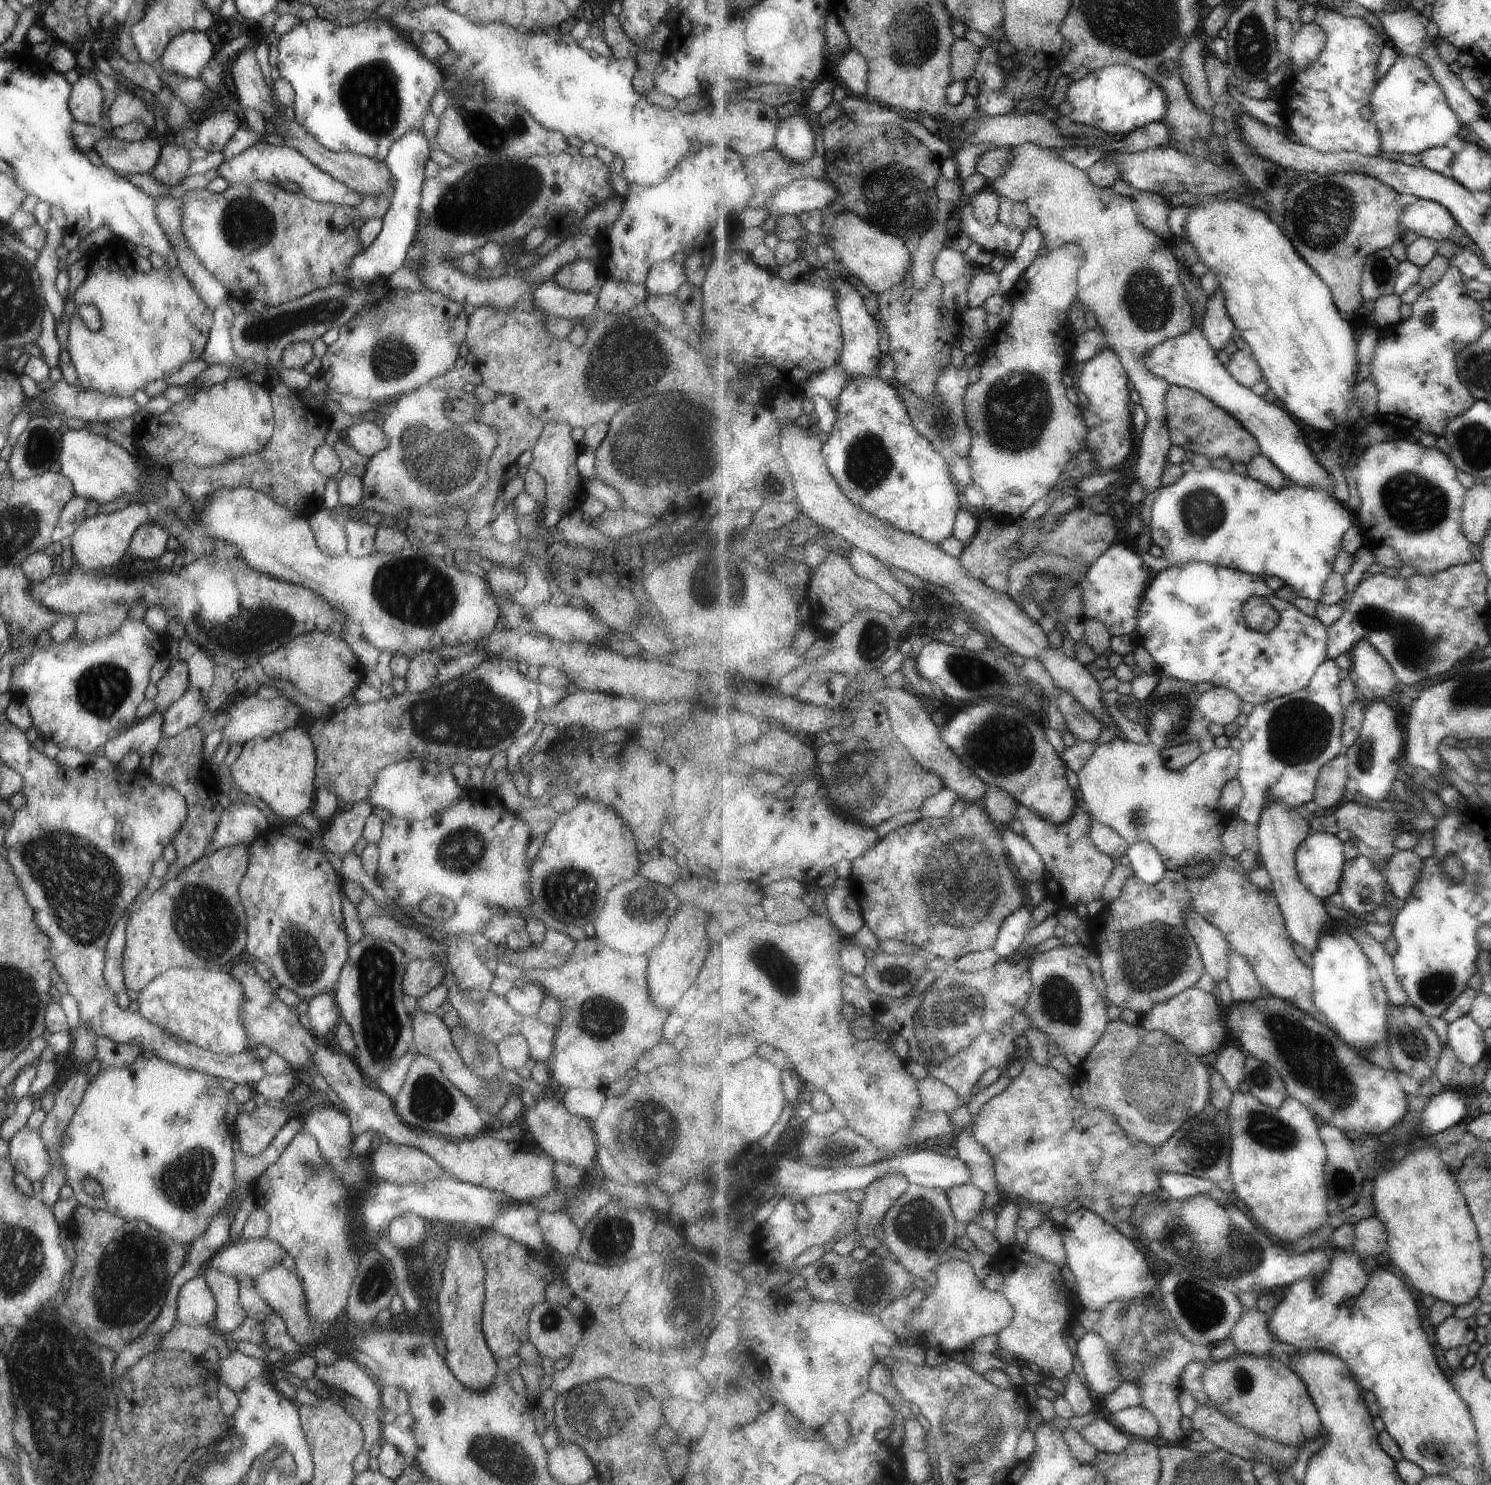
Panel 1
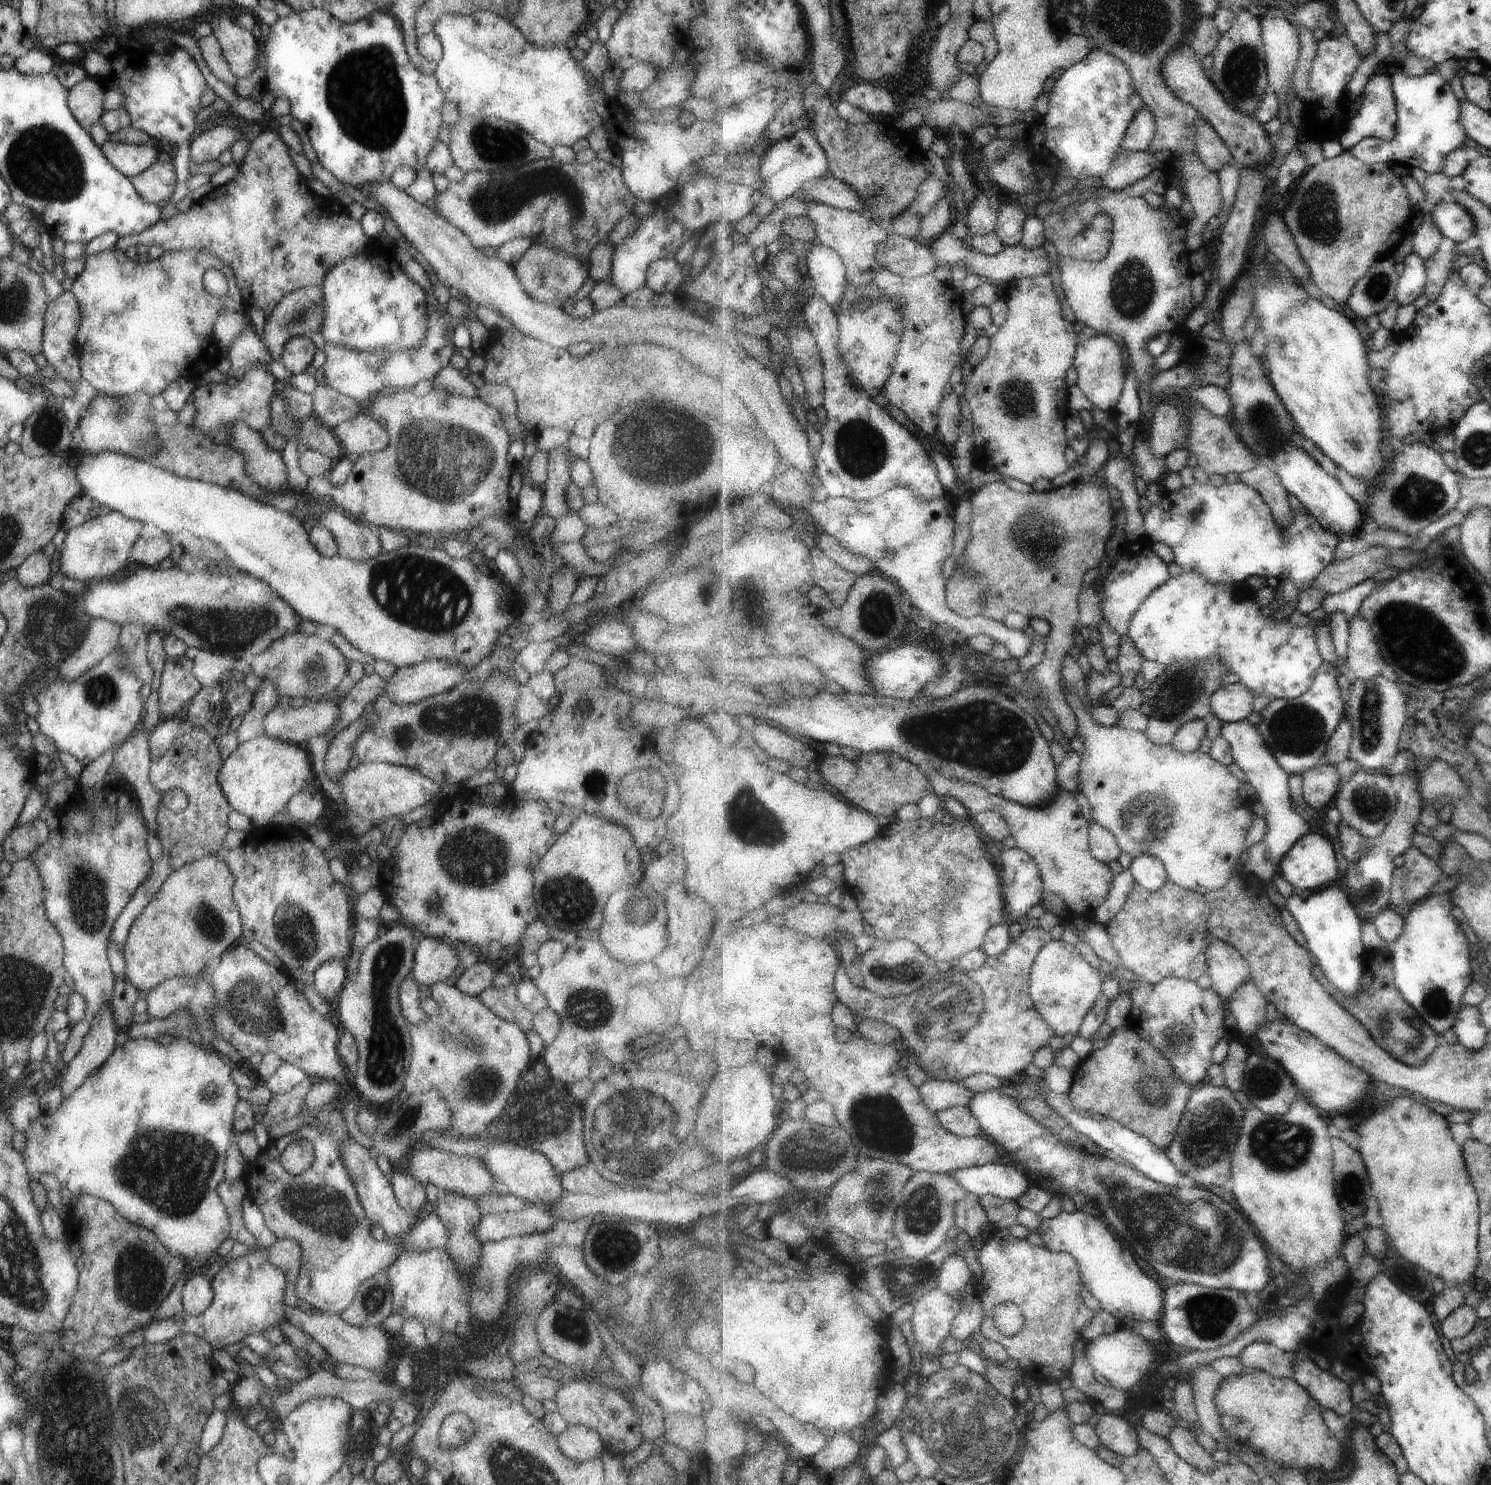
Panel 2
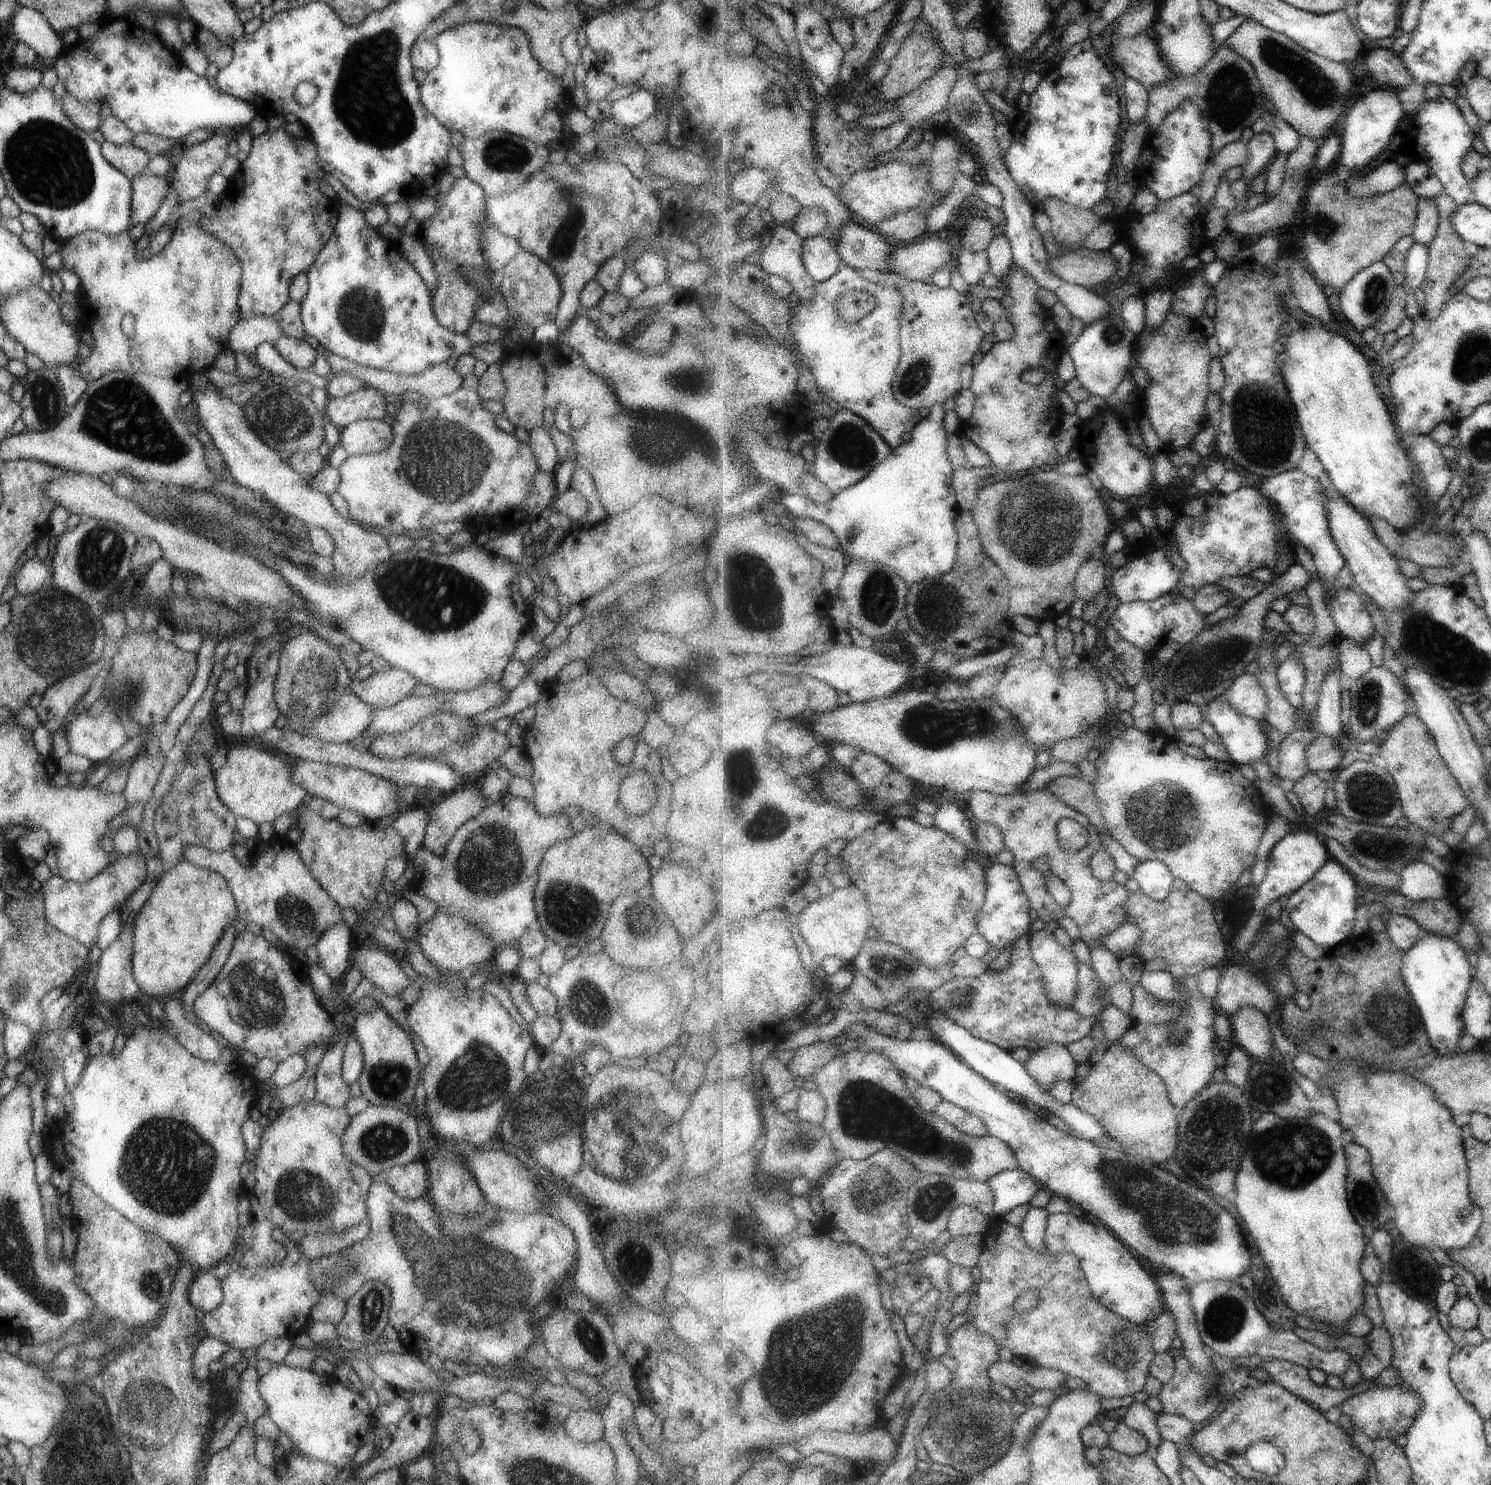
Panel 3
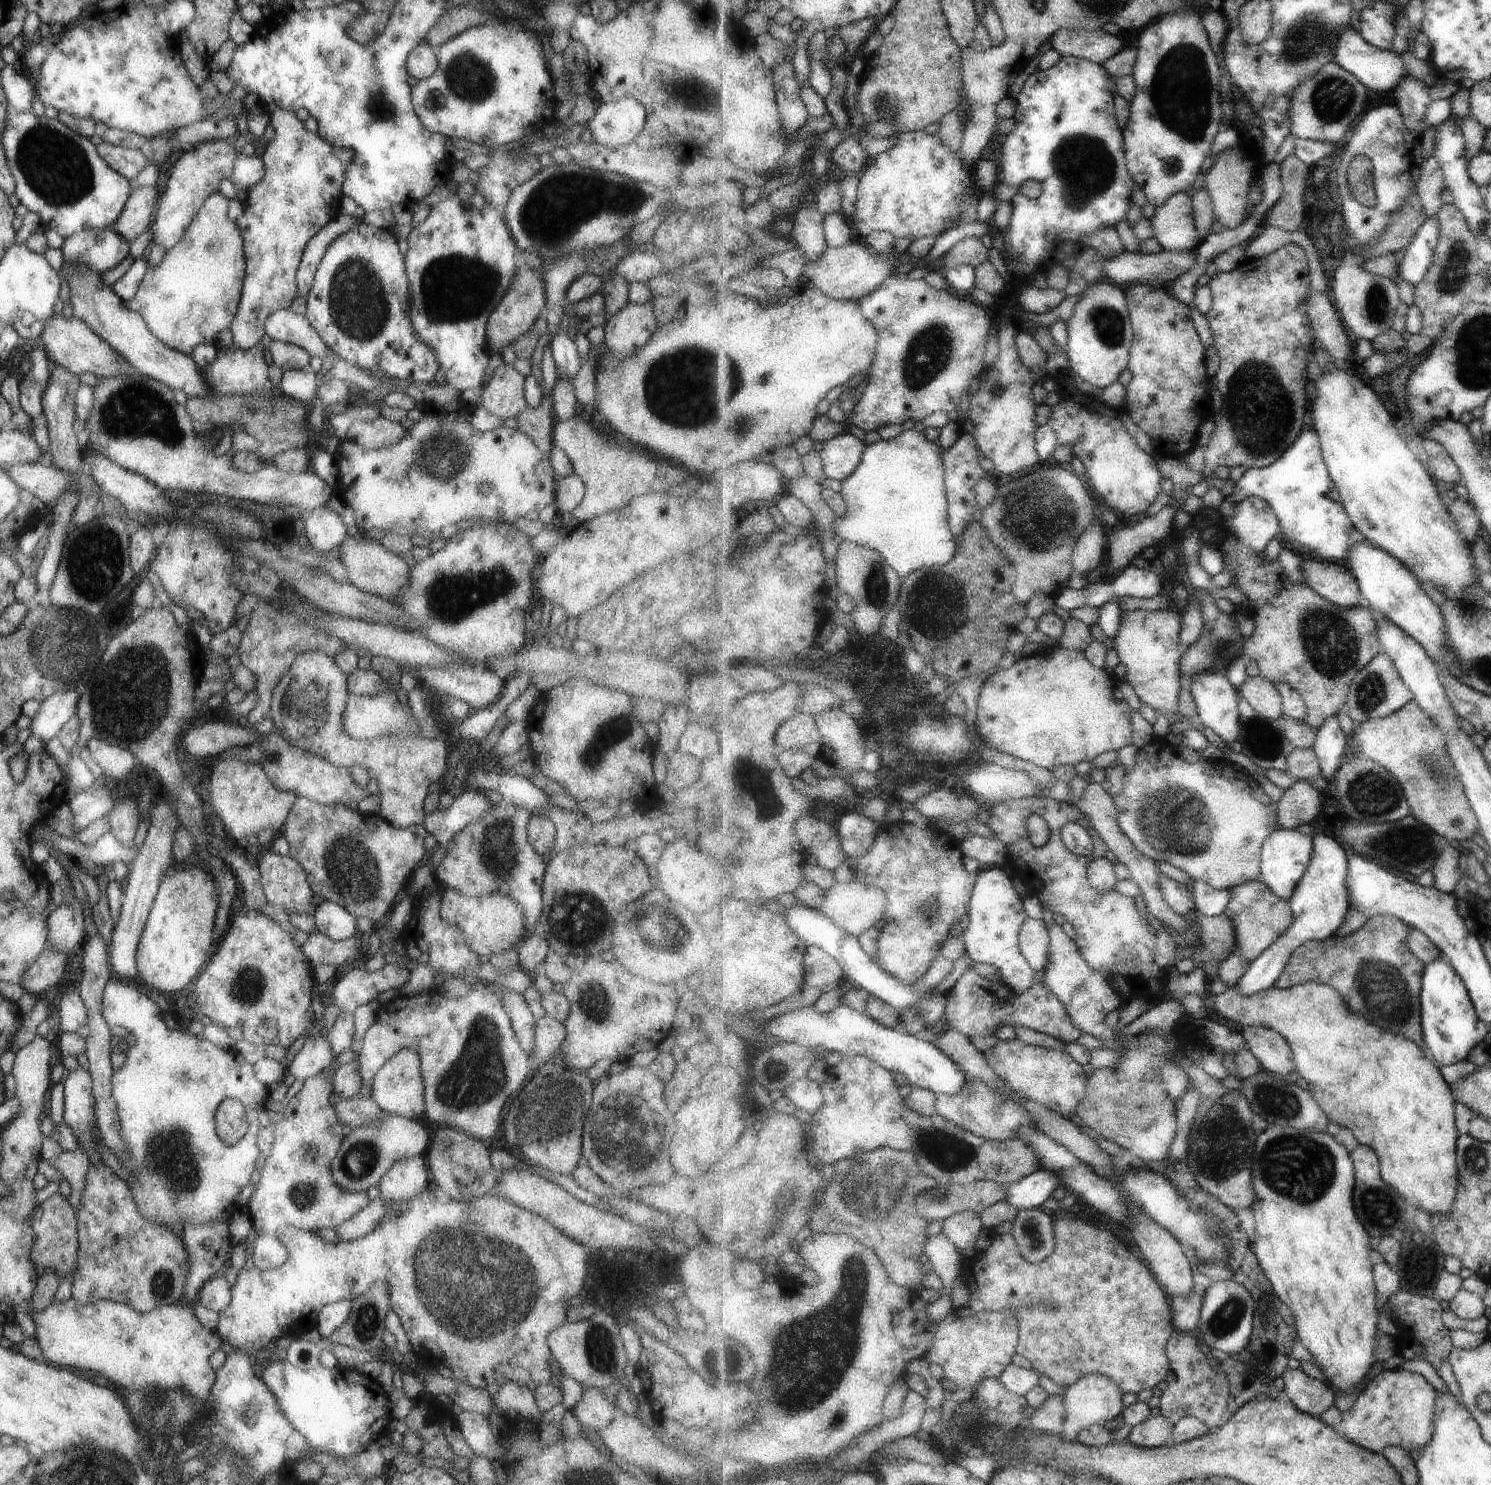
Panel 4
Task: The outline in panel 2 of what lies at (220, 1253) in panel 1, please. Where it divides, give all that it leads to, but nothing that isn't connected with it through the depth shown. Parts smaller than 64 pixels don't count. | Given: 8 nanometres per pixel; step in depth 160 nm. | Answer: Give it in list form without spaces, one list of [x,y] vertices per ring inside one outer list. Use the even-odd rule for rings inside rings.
[[[277,1239],[272,1245],[261,1247],[256,1244],[265,1254],[266,1261],[285,1273],[285,1290],[283,1290],[283,1305],[286,1307],[299,1307],[296,1305],[294,1293],[295,1280],[301,1266],[301,1247],[293,1239]]]

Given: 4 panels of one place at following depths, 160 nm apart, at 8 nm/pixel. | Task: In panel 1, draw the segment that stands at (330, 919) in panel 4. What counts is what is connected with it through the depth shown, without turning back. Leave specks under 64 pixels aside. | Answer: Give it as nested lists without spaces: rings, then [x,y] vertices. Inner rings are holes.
[[[321,991],[312,996],[307,1004],[308,1031],[318,1039],[323,1038],[329,1031],[333,1033],[333,1028],[339,1020],[339,1011],[332,993]]]

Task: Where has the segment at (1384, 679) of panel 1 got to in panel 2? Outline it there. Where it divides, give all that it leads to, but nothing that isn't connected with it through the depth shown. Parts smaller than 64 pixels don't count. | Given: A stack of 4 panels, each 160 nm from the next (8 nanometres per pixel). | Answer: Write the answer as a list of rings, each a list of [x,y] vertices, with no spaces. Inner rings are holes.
[[[1359,610],[1349,619],[1350,639],[1347,666],[1354,679],[1374,679],[1388,674],[1385,657],[1382,655],[1377,635],[1371,623]]]

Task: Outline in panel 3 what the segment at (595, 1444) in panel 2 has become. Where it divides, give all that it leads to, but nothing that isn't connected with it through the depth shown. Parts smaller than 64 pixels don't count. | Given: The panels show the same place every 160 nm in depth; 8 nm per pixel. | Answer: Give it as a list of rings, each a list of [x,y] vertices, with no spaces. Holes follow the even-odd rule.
[[[573,1409],[562,1423],[564,1433],[573,1440],[592,1443],[602,1438],[603,1421],[595,1409]]]

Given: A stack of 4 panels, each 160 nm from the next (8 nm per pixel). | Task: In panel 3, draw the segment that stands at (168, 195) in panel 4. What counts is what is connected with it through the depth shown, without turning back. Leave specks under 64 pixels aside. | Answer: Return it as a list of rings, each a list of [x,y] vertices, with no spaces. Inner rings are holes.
[[[214,134],[184,149],[169,177],[169,190],[177,193],[179,204],[206,191],[207,179],[219,172],[228,156],[227,142],[229,138],[225,134]]]

